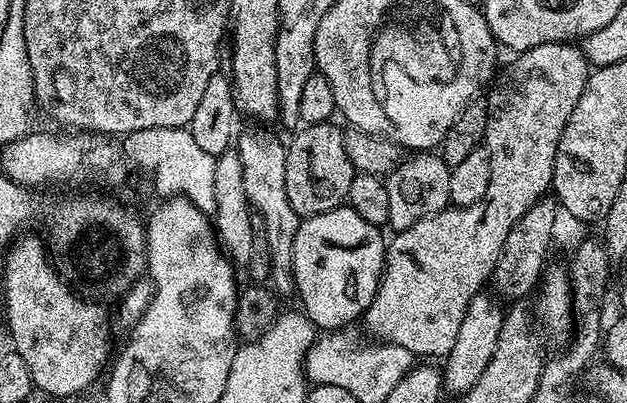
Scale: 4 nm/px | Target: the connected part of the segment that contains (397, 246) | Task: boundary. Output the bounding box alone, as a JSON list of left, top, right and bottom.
[363,42,591,358]

